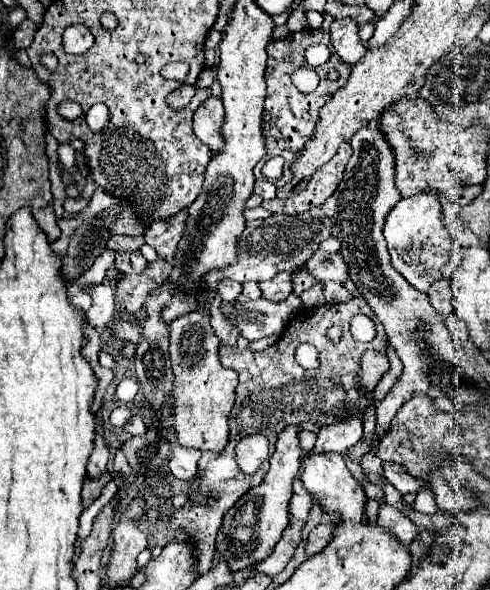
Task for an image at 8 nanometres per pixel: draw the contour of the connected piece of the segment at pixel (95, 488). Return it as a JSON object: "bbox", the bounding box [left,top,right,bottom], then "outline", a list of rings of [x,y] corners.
{"bbox":[81,472,113,506],"outline":[[[105,472],[99,480],[93,480],[93,478],[87,478],[87,482],[85,482],[85,492],[81,492],[81,496],[83,496],[83,502],[85,502],[85,506],[89,506],[99,494],[101,494],[101,488],[109,482],[109,478],[111,478],[113,474],[111,472]]]}

